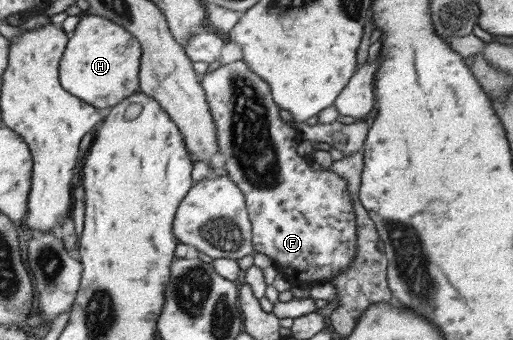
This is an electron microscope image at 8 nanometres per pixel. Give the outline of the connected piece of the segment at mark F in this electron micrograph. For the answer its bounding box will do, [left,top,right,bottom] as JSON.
[199,60,357,284]

